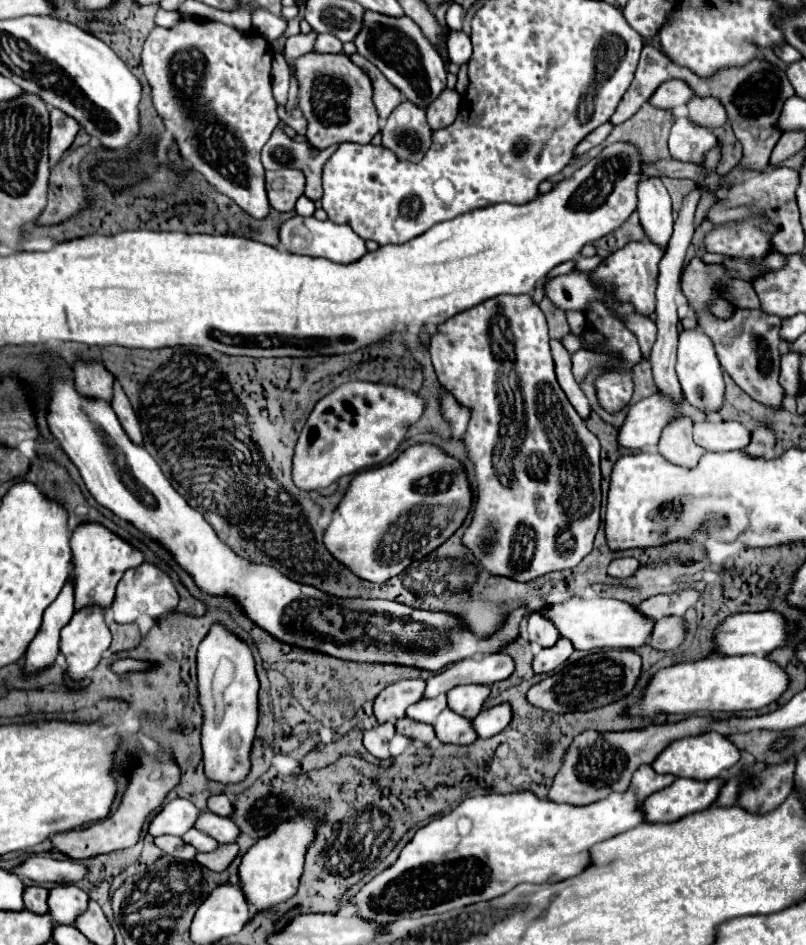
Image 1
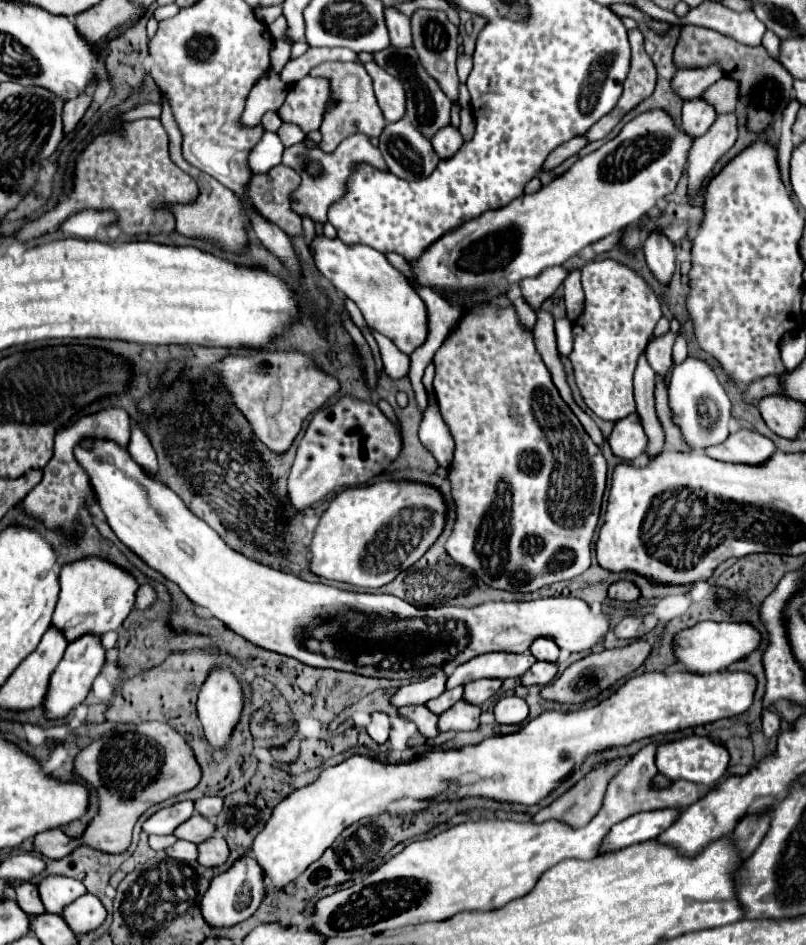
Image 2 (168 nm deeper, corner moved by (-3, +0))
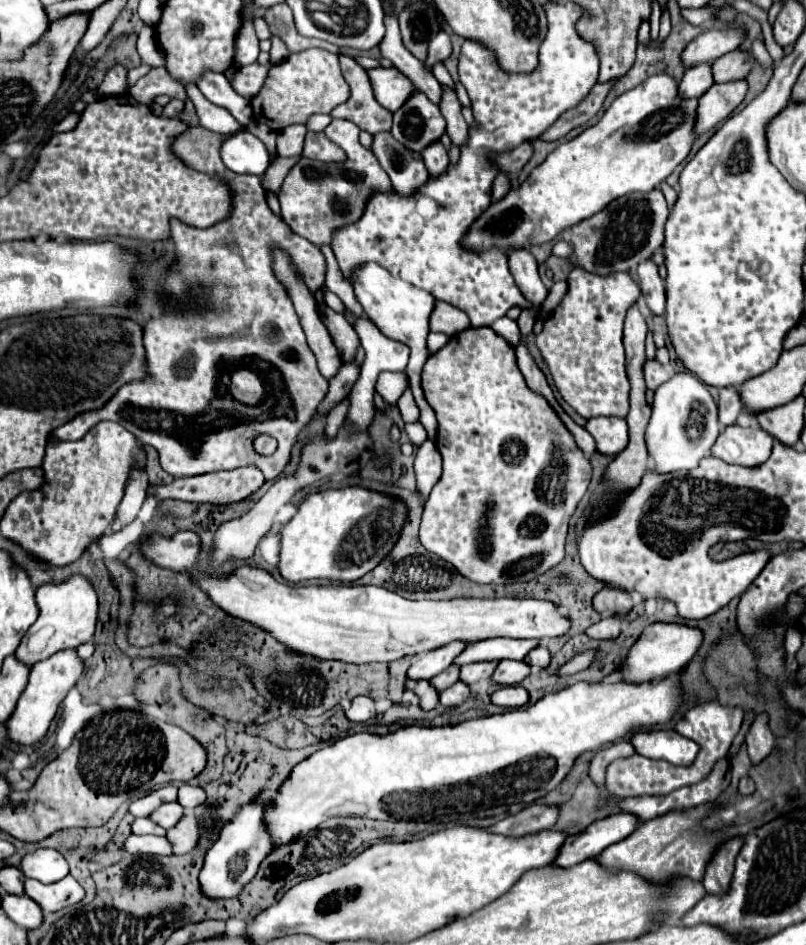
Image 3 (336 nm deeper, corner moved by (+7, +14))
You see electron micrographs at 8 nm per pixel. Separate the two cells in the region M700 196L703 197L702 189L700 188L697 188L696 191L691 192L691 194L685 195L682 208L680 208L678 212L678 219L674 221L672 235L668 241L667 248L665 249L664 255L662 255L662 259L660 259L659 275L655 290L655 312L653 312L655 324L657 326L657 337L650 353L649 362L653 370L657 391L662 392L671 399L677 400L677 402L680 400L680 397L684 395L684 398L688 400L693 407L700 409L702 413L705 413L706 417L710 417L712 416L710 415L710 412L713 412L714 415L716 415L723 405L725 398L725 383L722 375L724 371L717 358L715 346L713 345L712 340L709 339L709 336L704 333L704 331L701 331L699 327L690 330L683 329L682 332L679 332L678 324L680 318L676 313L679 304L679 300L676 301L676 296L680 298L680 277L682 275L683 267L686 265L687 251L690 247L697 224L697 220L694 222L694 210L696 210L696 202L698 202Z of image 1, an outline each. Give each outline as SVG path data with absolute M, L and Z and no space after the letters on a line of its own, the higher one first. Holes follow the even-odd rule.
M697 188L696 191L691 192L691 194L685 195L682 208L680 208L678 212L678 219L674 221L672 235L668 241L667 248L665 249L664 255L662 255L662 259L660 259L659 275L655 290L656 304L653 316L657 326L657 337L650 353L649 362L653 370L657 391L662 392L671 399L677 400L677 402L680 400L680 397L682 397L682 390L675 371L677 345L679 344L678 324L680 320L676 313L679 304L679 300L676 301L676 296L680 298L680 277L683 267L686 265L687 251L690 247L697 224L697 220L694 222L694 210L696 210L696 202L698 202L700 196L703 197L702 189L700 188Z
M699 327L694 329L683 329L679 332L679 344L677 345L677 363L675 367L677 378L680 381L682 395L693 407L696 407L710 417L714 415L723 405L725 398L725 386L723 380L723 369L717 358L715 346L709 336L701 331Z

